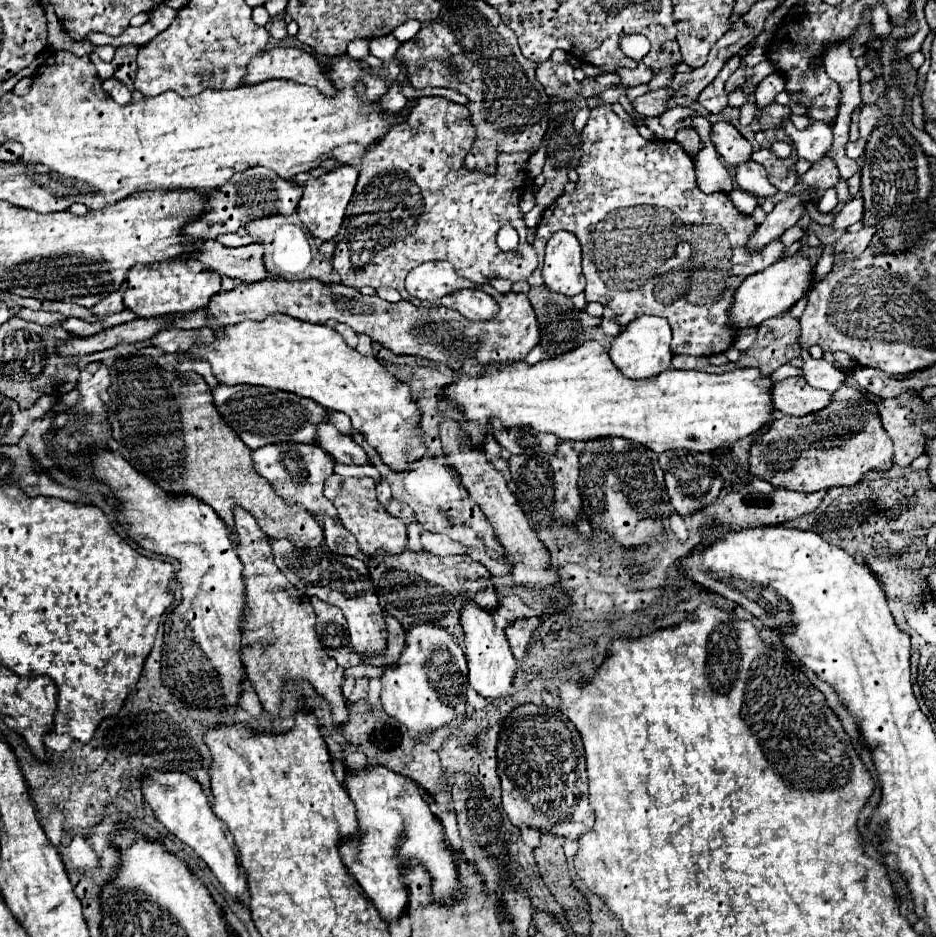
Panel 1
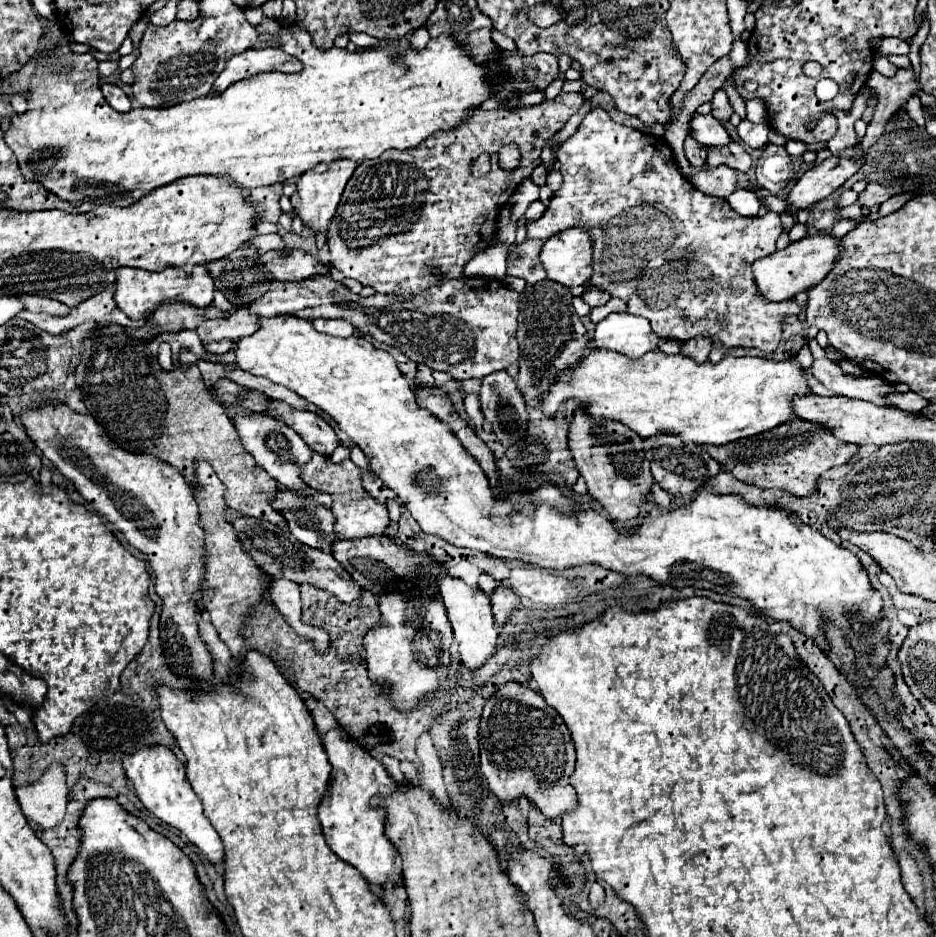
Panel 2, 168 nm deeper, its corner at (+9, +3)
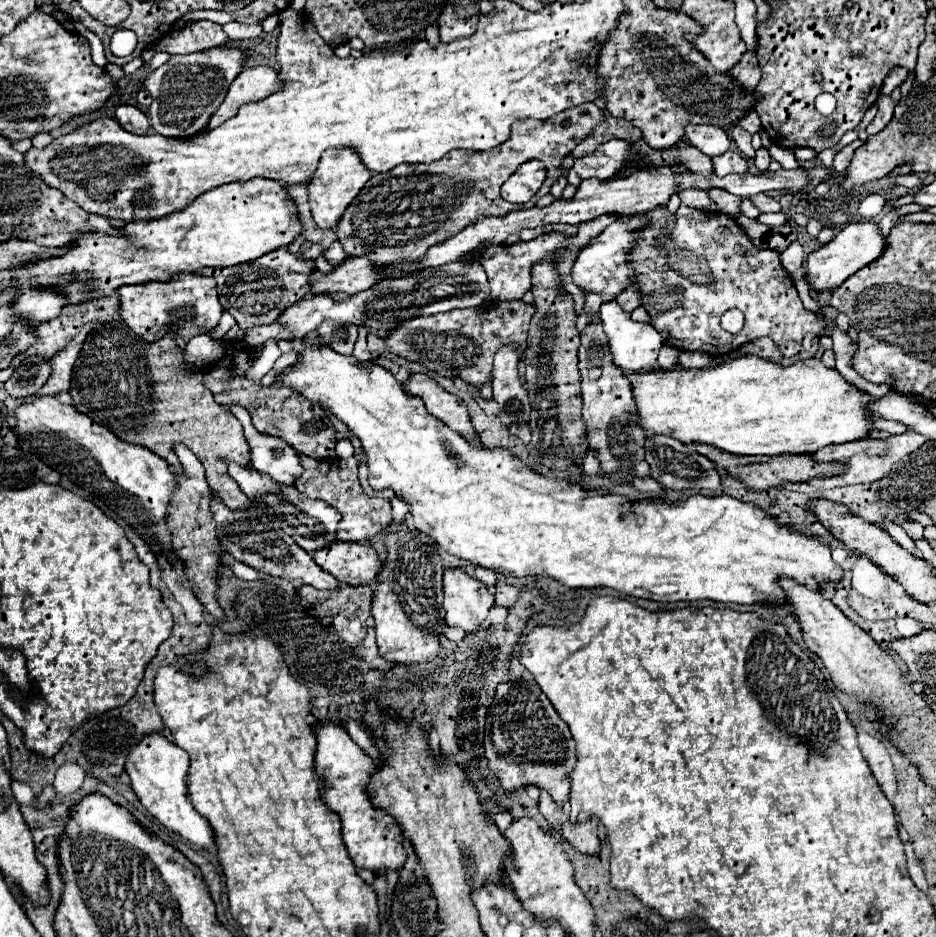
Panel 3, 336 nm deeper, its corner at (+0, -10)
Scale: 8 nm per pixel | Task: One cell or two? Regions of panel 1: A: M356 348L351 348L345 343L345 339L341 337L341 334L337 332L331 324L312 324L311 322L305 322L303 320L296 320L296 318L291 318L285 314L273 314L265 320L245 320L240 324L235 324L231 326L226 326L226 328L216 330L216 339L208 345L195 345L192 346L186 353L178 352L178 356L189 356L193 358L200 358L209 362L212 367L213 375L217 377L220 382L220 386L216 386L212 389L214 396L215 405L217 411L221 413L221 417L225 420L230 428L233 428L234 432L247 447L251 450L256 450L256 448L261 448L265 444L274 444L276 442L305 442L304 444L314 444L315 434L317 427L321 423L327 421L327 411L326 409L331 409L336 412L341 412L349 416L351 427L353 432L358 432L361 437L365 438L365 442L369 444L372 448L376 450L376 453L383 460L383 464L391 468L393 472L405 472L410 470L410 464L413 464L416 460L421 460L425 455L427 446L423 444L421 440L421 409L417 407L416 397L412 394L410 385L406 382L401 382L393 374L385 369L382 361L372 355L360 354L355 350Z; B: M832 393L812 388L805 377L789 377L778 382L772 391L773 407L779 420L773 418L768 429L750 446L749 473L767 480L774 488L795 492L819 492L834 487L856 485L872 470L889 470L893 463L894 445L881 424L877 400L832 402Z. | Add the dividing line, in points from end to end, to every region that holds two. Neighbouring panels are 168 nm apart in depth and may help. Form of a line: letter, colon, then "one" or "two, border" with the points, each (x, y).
A: two, border (220, 385), (254, 384), (280, 389), (313, 399), (326, 408)
B: two, border (832, 403), (805, 415), (779, 415)

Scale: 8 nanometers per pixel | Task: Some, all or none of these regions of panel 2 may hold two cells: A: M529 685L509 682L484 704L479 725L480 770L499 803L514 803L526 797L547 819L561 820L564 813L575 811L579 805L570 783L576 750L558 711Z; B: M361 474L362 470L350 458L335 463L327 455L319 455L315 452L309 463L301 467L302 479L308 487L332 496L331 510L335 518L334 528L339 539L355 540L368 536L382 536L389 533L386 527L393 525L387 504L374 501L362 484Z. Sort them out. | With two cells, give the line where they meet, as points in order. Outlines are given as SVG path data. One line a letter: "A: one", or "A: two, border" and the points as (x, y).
A: one
B: one

